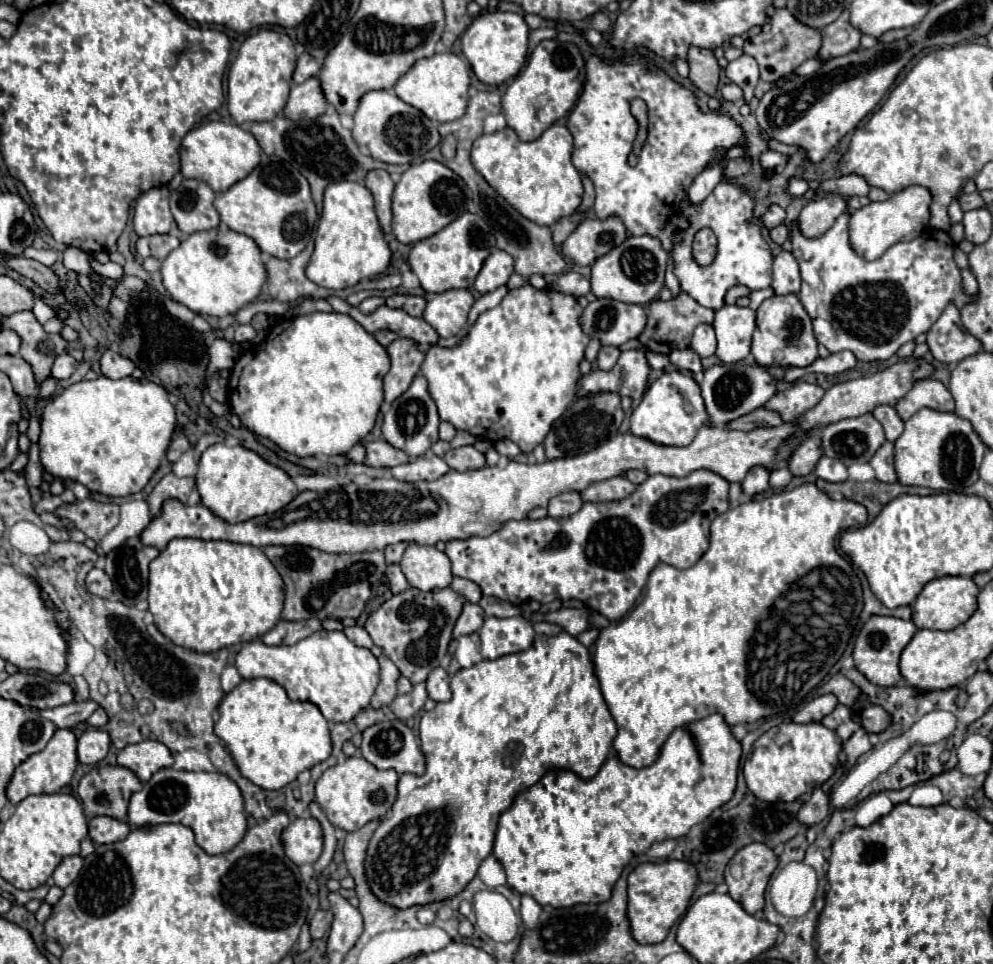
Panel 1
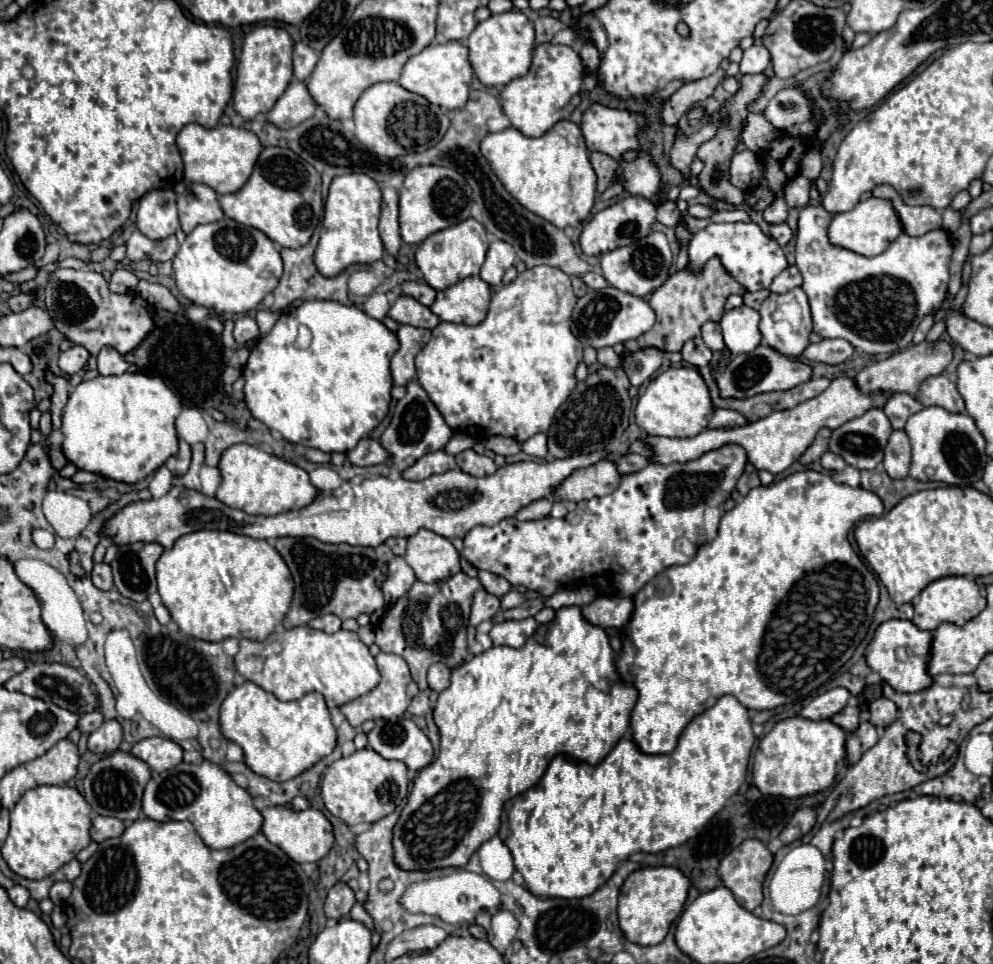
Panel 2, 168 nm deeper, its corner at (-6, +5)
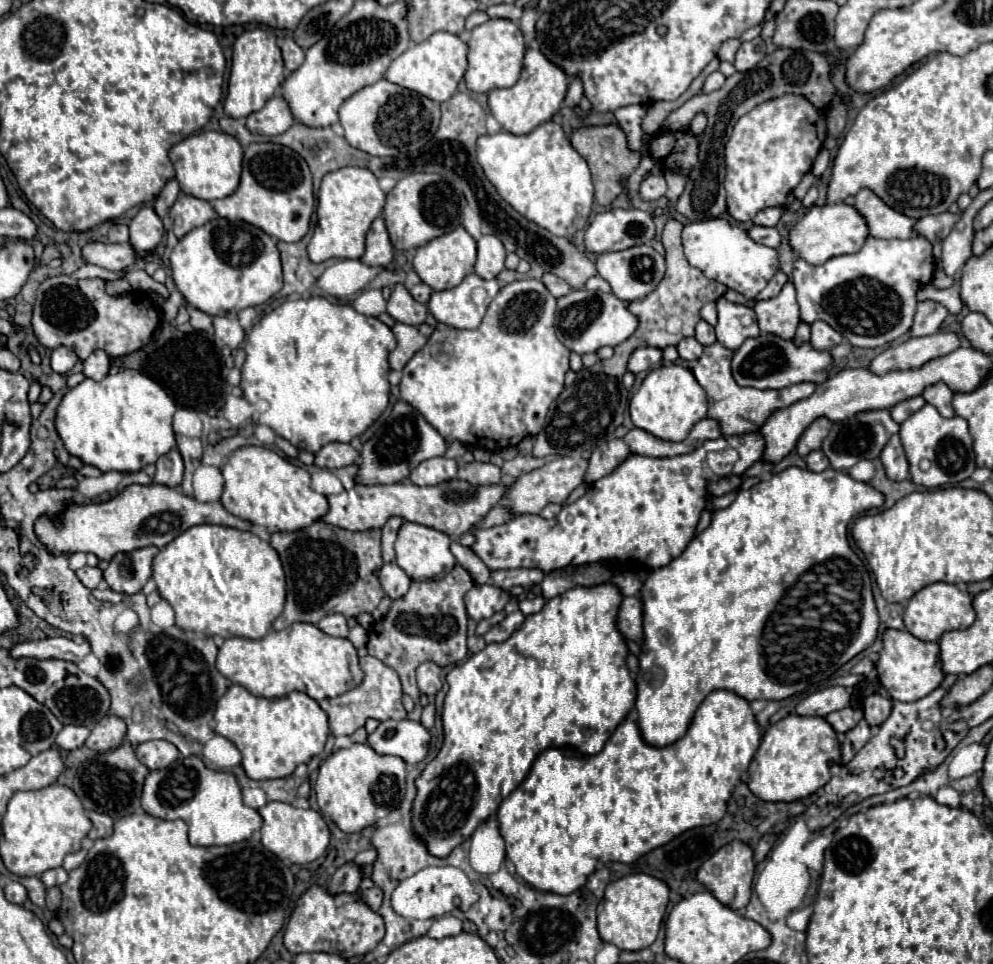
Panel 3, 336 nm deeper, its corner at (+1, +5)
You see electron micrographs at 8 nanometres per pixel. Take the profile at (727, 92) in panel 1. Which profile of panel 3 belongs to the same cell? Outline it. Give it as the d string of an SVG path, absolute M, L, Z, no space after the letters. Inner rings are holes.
M714 71L714 73L706 79L702 93L712 93L712 91L718 91L718 89L724 85L724 81L726 81L726 77L724 77L720 71Z

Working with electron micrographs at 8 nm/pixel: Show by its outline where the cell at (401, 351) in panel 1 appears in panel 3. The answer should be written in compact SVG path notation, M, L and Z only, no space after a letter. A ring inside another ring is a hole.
M396 323L392 327L398 345L396 349L390 353L388 361L390 361L390 369L394 371L402 371L402 367L412 359L412 355L426 343L428 333L430 331L426 325L422 327L412 327L412 325L404 325L404 323Z

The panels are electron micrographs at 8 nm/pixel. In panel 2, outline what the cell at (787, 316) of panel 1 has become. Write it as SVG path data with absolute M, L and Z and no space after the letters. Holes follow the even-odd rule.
M801 287L785 293L785 295L771 293L765 299L765 303L761 305L759 315L761 315L759 331L763 335L763 341L769 343L769 347L777 347L777 351L781 351L783 355L789 355L789 357L799 357L805 351L805 347L809 345L809 333L811 333L813 325L811 325L809 301Z

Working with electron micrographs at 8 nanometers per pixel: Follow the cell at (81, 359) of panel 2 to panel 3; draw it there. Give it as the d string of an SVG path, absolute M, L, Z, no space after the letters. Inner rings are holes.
M58 347L58 349L54 349L50 359L52 359L52 369L54 369L56 373L62 373L62 375L66 375L66 373L74 367L74 363L78 361L76 353L74 353L72 349L68 349L68 347Z

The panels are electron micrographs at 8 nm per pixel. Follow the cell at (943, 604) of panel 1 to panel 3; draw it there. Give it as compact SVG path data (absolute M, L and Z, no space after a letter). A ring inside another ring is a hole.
M932 583L920 589L906 605L904 613L904 625L906 631L910 631L914 637L922 641L936 641L942 633L952 629L966 629L974 623L974 609L972 609L972 597L966 589L952 585L952 583Z

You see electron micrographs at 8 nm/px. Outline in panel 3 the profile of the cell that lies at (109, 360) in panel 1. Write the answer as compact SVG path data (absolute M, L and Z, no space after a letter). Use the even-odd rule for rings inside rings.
M94 351L86 361L84 361L84 375L90 377L90 379L104 379L110 371L110 357L104 353L104 351Z

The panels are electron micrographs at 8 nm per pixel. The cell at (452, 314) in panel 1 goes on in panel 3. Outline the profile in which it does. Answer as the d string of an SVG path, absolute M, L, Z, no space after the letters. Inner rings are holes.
M472 273L452 289L434 291L428 301L428 309L436 321L444 325L456 329L476 329L498 289L498 279L486 281Z

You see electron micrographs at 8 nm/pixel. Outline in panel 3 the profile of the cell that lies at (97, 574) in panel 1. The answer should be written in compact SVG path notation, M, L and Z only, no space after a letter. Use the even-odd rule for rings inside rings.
M86 565L86 567L78 569L76 575L78 575L78 579L80 579L88 589L96 589L98 583L102 581L102 571L100 571L100 567L88 567L88 565Z

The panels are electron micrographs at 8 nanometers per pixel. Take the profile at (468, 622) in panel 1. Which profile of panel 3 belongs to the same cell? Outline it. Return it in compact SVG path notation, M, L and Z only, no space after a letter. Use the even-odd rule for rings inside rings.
M474 585L466 593L466 611L468 617L474 621L490 619L494 613L502 611L506 603L510 601L510 595L494 585Z

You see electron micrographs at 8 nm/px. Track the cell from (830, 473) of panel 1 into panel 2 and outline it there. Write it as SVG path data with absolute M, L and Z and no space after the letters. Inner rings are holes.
M831 451L823 453L823 457L821 457L821 465L823 465L823 469L827 469L827 471L841 471L841 469L847 467L847 463L845 463L839 455L833 455Z

